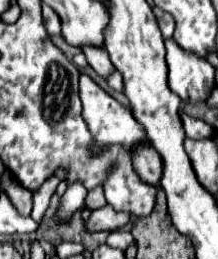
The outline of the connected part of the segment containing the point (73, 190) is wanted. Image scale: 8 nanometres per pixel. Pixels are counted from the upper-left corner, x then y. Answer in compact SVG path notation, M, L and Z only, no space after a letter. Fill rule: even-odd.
M75 181L67 187L63 199L61 199L61 207L55 215L55 221L57 223L63 223L67 221L67 217L71 217L75 211L83 209L85 207L85 195L87 195L87 189L83 187L81 181Z

